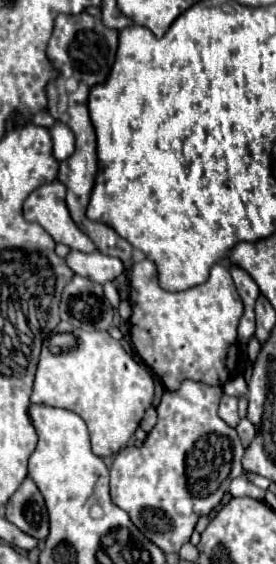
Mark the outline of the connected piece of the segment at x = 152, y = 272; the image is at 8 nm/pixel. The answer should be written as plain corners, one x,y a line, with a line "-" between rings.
149,258
139,260
133,266
129,302
133,308
129,318
133,346
141,360
163,380
167,390
175,390
185,378
205,382
209,386
223,386
237,372
237,324
243,316
243,302
225,264
215,264
207,282
199,286
183,292
167,292
159,286
159,272
155,262

